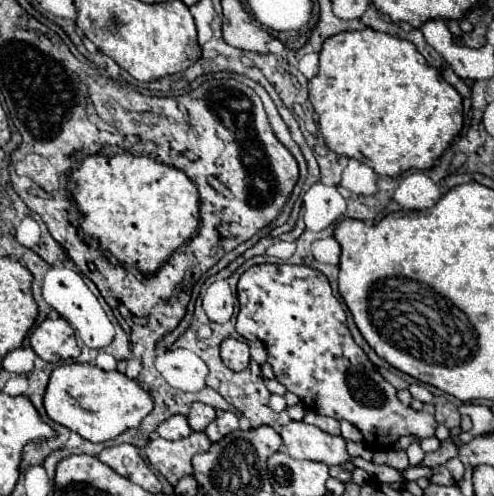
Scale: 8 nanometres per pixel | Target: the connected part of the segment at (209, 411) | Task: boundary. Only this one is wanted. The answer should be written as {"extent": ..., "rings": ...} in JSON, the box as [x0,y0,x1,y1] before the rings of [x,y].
{"extent":[187,403,217,431],"rings":[[[193,403],[191,413],[187,415],[193,431],[203,431],[215,417],[217,417],[217,411],[205,403]]]}

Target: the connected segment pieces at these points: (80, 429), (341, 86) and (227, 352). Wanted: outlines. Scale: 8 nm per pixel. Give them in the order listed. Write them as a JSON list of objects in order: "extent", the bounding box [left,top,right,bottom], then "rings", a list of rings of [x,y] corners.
[{"extent":[45,363,153,443],"rings":[[[69,363],[53,369],[47,393],[45,393],[45,411],[63,427],[79,433],[81,437],[101,443],[115,439],[131,427],[139,427],[143,417],[153,409],[153,399],[135,379],[119,371],[103,371],[87,363]]]},{"extent":[309,27,463,177],"rings":[[[369,27],[333,35],[323,43],[319,73],[309,79],[309,101],[319,115],[319,131],[327,147],[369,165],[381,177],[399,177],[409,169],[431,169],[463,127],[461,95],[425,61],[415,45]]]},{"extent":[221,339,249,371],"rings":[[[225,339],[221,343],[221,359],[231,371],[241,371],[249,365],[249,345],[237,339]]]}]

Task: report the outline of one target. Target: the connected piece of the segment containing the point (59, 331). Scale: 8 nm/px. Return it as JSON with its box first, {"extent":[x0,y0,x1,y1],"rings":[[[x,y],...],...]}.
{"extent":[29,319,79,363],"rings":[[[45,319],[29,337],[33,351],[49,363],[59,363],[79,357],[79,347],[75,341],[73,327],[63,319]]]}

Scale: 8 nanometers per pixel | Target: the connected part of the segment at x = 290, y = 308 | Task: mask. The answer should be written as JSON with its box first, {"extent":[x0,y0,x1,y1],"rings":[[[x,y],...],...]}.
{"extent":[237,265,437,451],"rings":[[[253,265],[247,269],[237,285],[239,315],[237,315],[237,333],[249,341],[263,341],[267,349],[267,363],[275,371],[275,379],[295,393],[307,411],[327,415],[333,419],[347,419],[353,423],[365,437],[365,447],[379,451],[389,449],[401,435],[419,435],[433,437],[437,421],[433,417],[433,405],[423,405],[421,411],[405,407],[397,399],[397,389],[387,383],[377,367],[369,361],[363,349],[353,341],[347,329],[347,315],[341,303],[335,299],[327,277],[305,265]]]}

